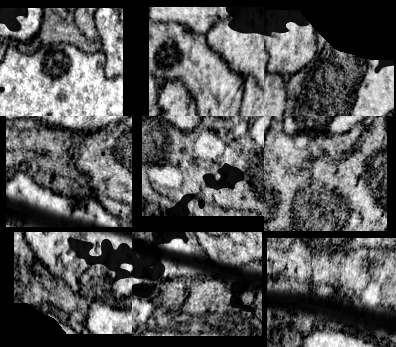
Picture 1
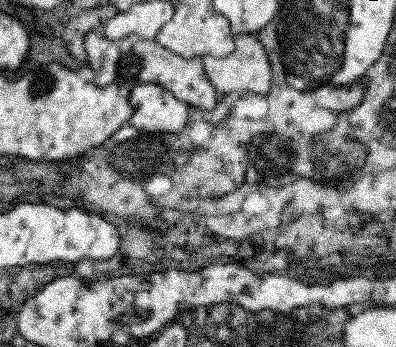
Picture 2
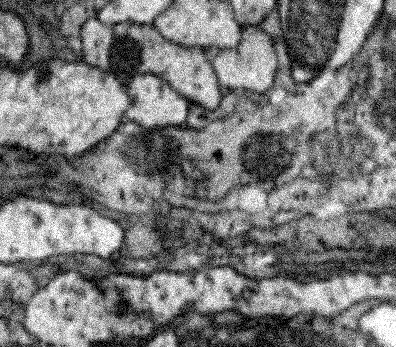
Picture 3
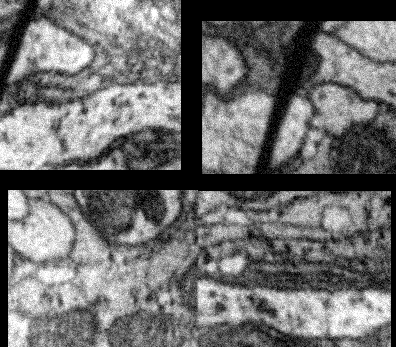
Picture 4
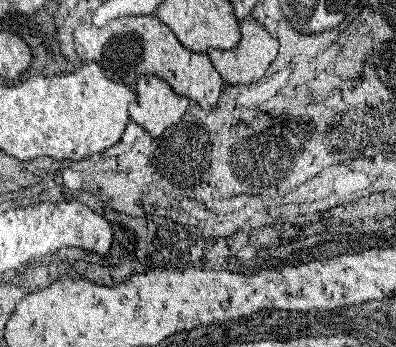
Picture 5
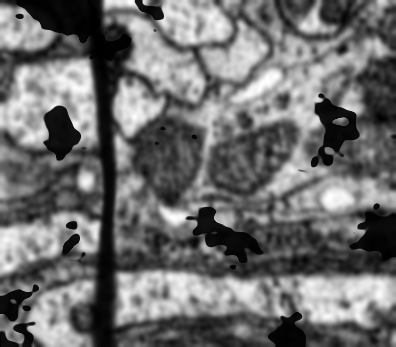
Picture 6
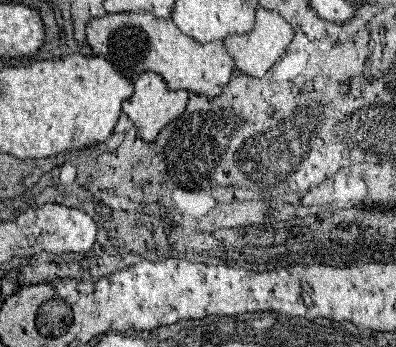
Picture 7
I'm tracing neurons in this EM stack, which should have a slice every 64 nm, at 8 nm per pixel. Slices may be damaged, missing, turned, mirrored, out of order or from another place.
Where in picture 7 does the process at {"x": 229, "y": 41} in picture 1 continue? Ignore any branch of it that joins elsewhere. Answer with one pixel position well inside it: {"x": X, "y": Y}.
{"x": 209, "y": 10}

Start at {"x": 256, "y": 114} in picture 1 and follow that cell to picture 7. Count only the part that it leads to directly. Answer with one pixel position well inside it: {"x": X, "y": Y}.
{"x": 255, "y": 54}

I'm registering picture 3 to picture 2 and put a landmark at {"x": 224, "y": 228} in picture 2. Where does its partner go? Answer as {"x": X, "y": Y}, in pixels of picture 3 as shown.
{"x": 222, "y": 225}

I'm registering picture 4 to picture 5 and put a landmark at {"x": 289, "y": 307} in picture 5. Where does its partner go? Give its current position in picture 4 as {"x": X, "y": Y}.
{"x": 277, "y": 325}

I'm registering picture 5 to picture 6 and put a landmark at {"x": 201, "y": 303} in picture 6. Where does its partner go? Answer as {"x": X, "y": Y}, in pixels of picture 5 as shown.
{"x": 227, "y": 302}

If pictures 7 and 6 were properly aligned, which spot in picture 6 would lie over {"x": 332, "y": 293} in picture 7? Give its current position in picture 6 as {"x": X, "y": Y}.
{"x": 317, "y": 299}

